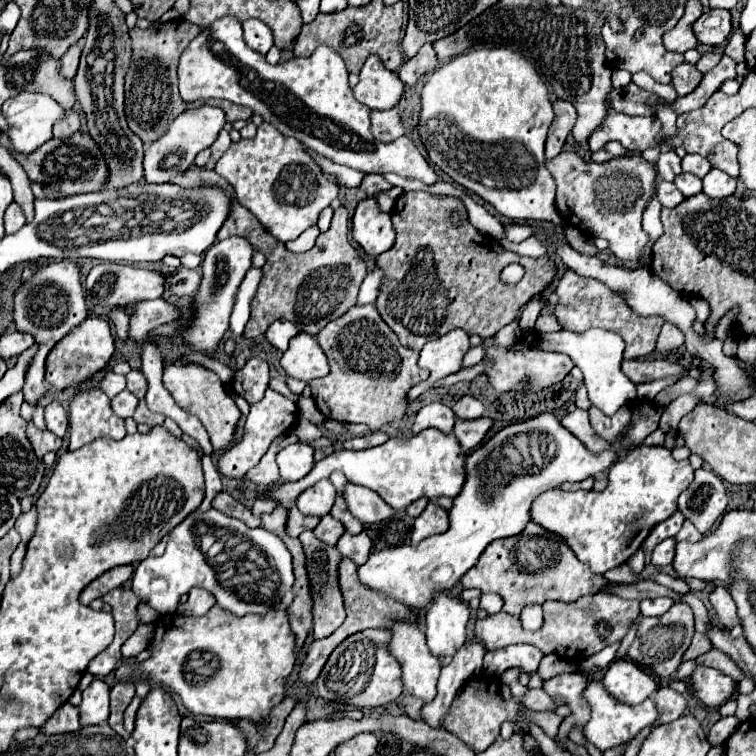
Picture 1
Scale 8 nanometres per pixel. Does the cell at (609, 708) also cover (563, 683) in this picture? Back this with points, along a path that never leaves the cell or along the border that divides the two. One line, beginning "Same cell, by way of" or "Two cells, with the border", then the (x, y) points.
Two cells, with the border (583, 731), (584, 726), (589, 722), (589, 719), (591, 718), (591, 707), (589, 707), (589, 704), (587, 703), (587, 698), (584, 694), (591, 680)

